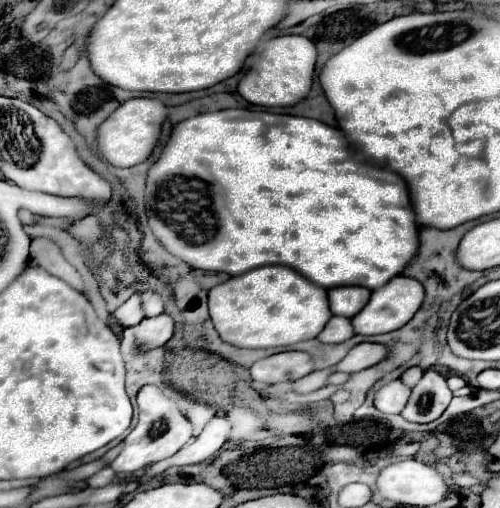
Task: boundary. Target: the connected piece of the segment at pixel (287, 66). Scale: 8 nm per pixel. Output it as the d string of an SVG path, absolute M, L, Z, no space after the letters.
M277 36L265 42L261 54L253 60L251 70L241 78L237 92L251 104L257 106L295 106L311 90L315 74L317 48L305 36Z

